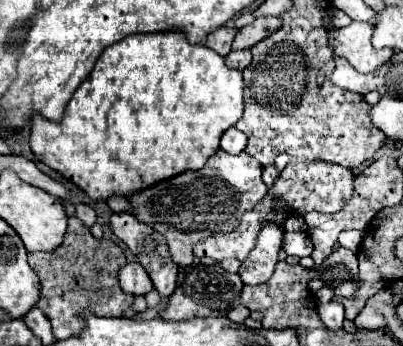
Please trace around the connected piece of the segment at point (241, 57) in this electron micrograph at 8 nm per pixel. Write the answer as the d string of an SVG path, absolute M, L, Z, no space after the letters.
M241 49L241 51L231 51L225 57L225 63L229 63L229 67L237 67L237 69L245 69L251 63L251 51L249 49Z

